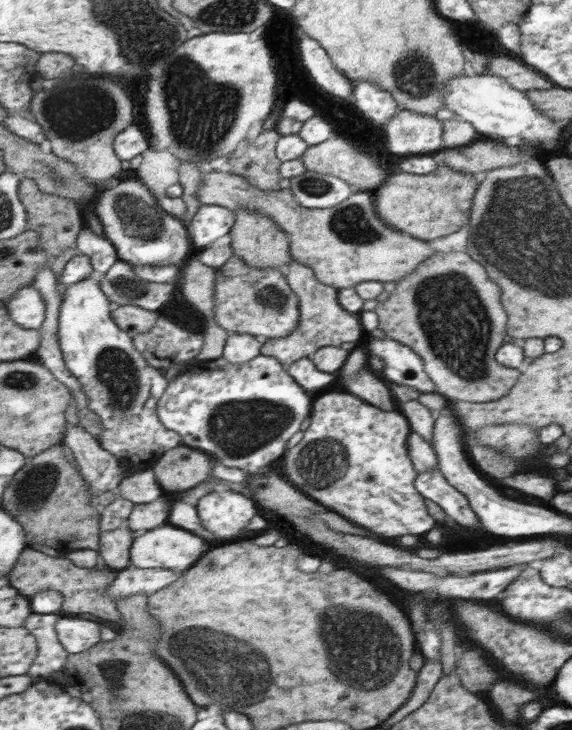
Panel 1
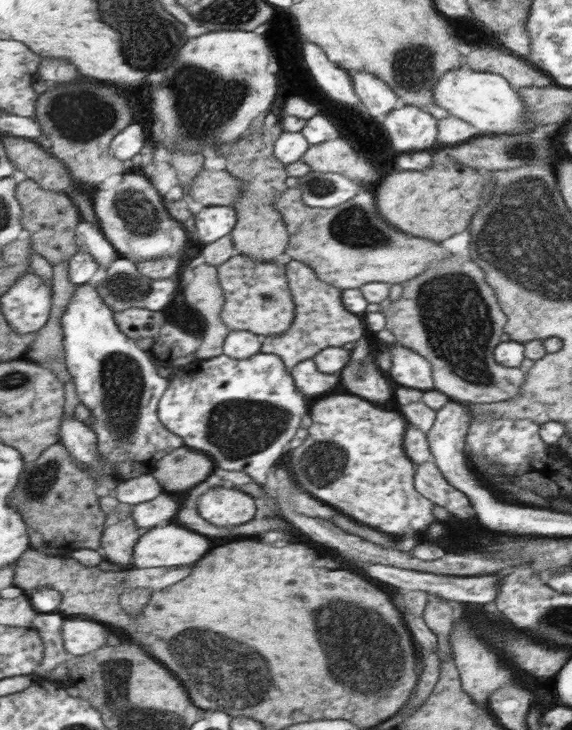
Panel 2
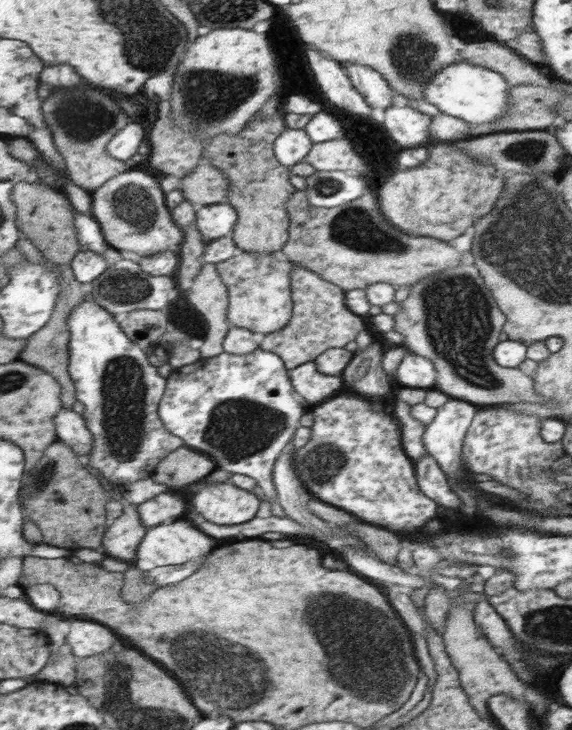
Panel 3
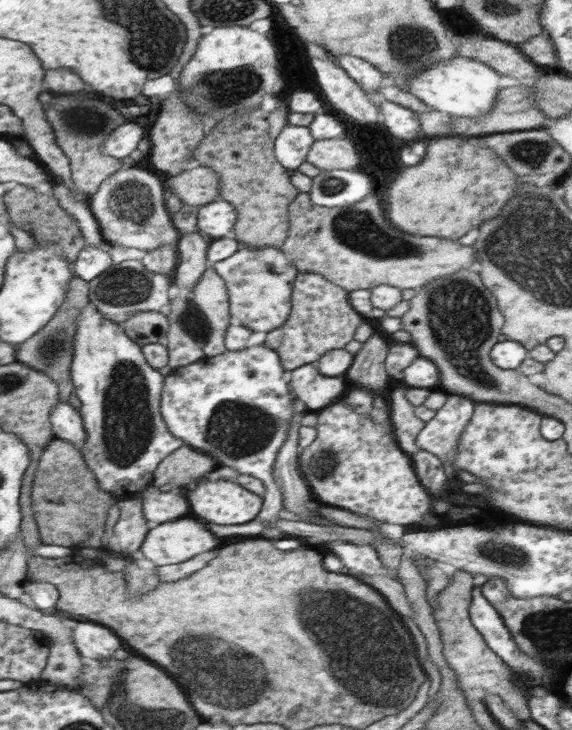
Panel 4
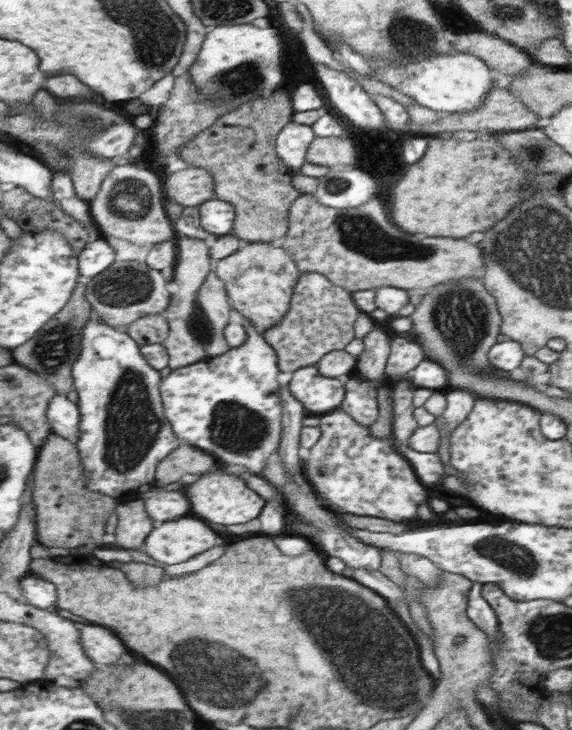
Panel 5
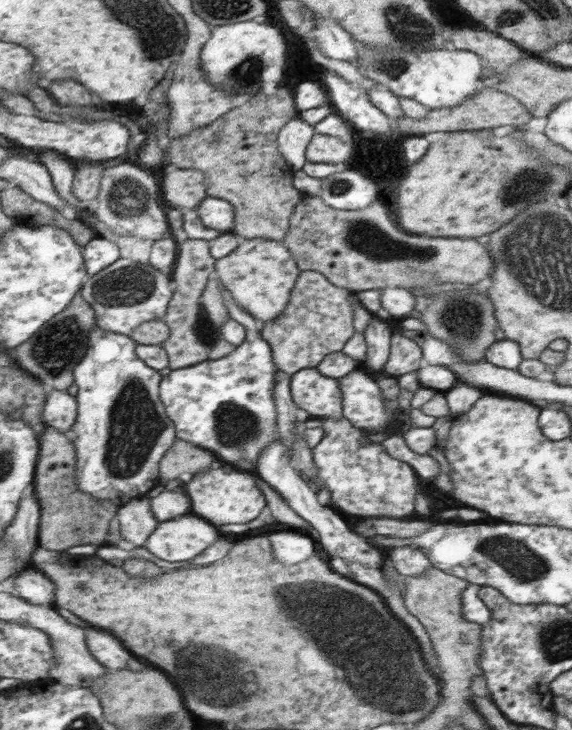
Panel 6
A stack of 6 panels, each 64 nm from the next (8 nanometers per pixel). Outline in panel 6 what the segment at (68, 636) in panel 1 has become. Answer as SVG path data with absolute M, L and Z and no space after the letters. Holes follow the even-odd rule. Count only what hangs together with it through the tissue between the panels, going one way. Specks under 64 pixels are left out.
M88 628L88 646L96 659L110 670L124 670L132 654L122 646L122 642L102 630Z

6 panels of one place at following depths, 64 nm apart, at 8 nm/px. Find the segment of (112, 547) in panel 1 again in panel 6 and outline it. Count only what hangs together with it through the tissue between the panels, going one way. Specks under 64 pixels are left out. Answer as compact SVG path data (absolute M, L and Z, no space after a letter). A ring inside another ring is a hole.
M149 496L132 499L118 510L121 539L128 540L134 546L144 546L146 539L156 530L158 520L150 510Z

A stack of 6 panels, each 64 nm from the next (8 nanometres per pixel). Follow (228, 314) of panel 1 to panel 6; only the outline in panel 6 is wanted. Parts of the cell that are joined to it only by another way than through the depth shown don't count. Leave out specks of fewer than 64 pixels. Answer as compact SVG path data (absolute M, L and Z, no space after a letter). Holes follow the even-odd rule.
M266 238L244 241L231 254L215 262L214 276L231 293L233 300L244 312L250 312L261 325L272 323L287 308L292 288L295 288L302 270L291 256L286 242Z

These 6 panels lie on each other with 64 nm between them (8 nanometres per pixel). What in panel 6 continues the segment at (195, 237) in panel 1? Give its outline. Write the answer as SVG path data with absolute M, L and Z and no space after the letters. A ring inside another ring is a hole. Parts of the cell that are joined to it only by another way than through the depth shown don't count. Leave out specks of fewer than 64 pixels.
M208 197L204 200L204 204L200 204L196 210L198 210L199 218L206 228L224 233L230 233L230 230L235 228L234 208L226 200Z

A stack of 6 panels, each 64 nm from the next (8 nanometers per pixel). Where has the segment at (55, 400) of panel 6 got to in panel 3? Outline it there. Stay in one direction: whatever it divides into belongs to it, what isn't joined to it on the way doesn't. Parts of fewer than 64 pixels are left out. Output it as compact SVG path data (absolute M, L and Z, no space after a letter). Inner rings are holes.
M62 408L55 420L60 440L72 446L87 462L94 450L94 433L90 430L85 416L73 409Z

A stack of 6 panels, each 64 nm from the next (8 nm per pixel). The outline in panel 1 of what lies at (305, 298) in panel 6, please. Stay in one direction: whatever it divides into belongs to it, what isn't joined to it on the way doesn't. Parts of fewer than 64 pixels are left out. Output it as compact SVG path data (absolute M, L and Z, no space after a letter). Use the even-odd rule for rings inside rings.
M292 262L288 270L287 283L299 297L300 324L295 332L280 339L268 339L260 349L264 356L274 356L283 365L288 366L304 356L312 356L322 347L337 346L348 342L359 342L365 330L358 322L358 316L348 312L339 303L339 289L325 285L308 265Z

